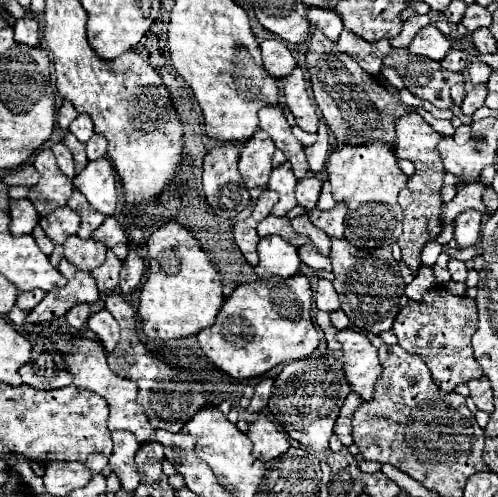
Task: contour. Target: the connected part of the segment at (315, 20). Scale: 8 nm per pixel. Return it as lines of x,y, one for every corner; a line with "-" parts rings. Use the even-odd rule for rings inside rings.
308,8
306,12
308,16
308,22
312,28
318,28
324,32
324,36
328,40
334,40
338,42
338,36
342,32
342,20
340,16
334,12
334,10
322,10
322,8

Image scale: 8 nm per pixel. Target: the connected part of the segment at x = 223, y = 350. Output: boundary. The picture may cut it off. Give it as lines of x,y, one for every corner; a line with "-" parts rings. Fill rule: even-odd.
304,274
240,284
222,304
218,322
198,334
204,354
228,376
248,380
270,368
310,356
318,346
318,332
310,318
312,290

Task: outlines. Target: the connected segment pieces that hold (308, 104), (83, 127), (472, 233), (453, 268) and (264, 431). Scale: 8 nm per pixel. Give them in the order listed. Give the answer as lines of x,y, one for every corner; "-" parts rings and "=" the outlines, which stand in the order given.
294,68
294,72
290,76
282,78
282,88
284,88
286,104
296,118
296,124
304,132
316,132
320,118
318,118
316,108
314,108
308,92
306,92
306,82
304,82
302,70
=
80,114
80,116
70,124
68,130
70,130
80,142
88,142
90,136
94,134
94,124
92,124
92,120
90,120
86,114
=
466,210
462,212
456,222
454,222
454,240
456,240
456,248
464,250
468,246
474,246
478,242
478,234
480,234
480,226
482,226
482,214
476,210
=
450,260
448,270
450,270
450,274
452,274
452,280
454,280
454,282
466,282
468,268
466,268
466,264
464,264
464,262
460,262
460,260
=
258,414
258,420
254,424
250,424
248,428
248,438
254,444
252,454
262,460
274,460
280,454
284,454
290,448
288,436
284,432
280,432
268,418
266,414

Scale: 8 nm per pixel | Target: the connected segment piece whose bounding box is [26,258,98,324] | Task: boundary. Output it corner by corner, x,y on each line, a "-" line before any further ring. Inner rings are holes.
66,258
60,260
58,270
66,276
66,286
52,290
44,300
26,316
28,324
44,324
62,318
76,304
94,304
98,300
98,288
90,272
74,268

